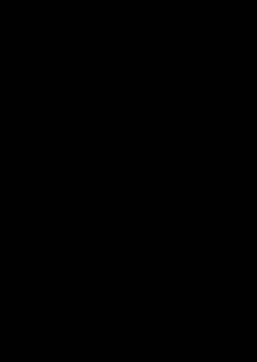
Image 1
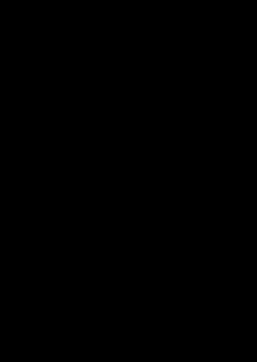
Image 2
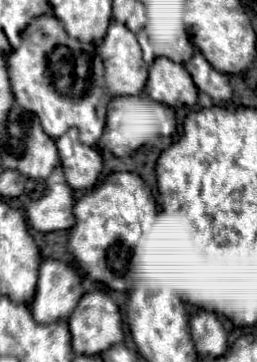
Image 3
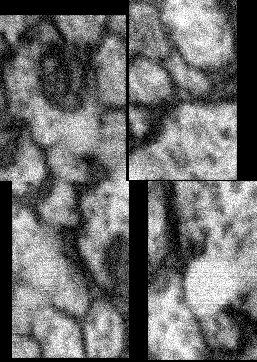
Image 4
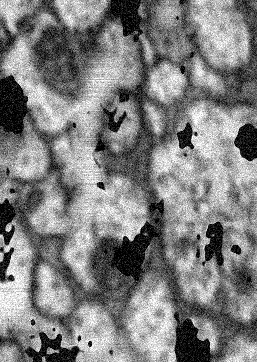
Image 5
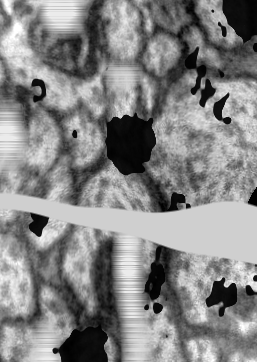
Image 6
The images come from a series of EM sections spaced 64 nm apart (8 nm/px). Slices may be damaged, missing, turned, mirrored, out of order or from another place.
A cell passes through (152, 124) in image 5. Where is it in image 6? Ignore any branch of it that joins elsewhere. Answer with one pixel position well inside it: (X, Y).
(149, 89)

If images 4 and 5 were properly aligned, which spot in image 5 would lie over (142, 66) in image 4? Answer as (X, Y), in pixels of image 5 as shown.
(164, 68)

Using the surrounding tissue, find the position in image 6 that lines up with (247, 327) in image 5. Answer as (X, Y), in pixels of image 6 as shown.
(246, 343)

